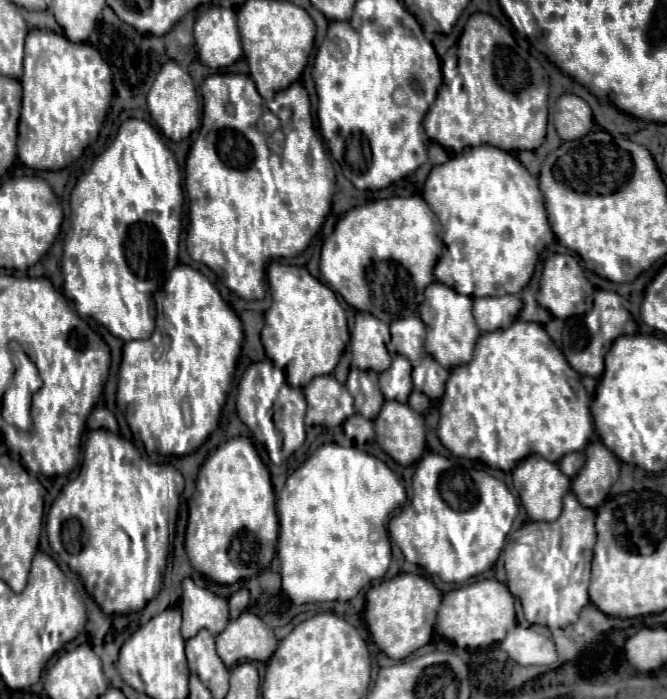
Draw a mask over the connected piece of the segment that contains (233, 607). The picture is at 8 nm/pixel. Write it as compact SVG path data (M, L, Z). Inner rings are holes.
M242 588L230 596L230 600L228 600L230 602L230 620L236 620L248 608L248 598L250 598L250 594L246 588Z

